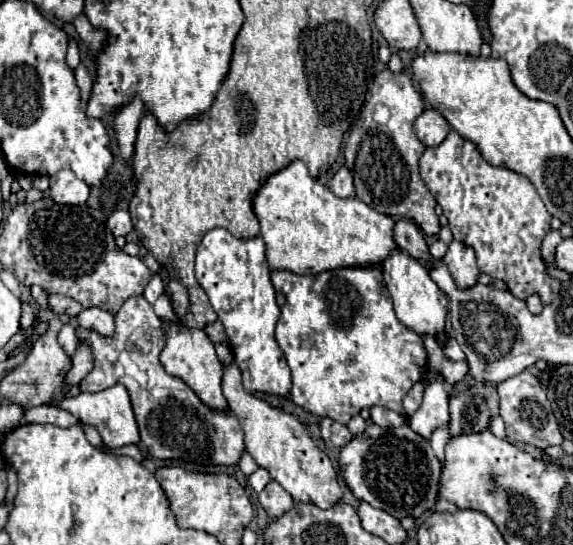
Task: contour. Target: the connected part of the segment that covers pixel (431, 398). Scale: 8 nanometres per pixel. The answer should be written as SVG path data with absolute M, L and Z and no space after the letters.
M435 380L427 386L421 408L409 418L409 426L419 432L425 440L431 438L433 430L439 426L449 424L449 410L447 410L447 386L441 380Z

